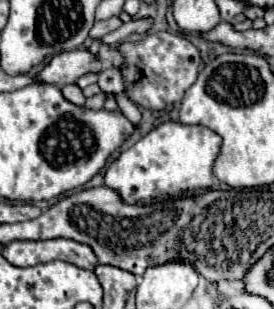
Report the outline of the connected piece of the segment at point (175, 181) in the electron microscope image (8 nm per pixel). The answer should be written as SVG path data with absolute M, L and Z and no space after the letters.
M166 122L144 136L136 146L122 152L106 172L106 186L118 190L124 202L152 202L162 194L172 198L182 194L198 194L212 188L212 164L220 150L220 136L202 126L184 126Z

